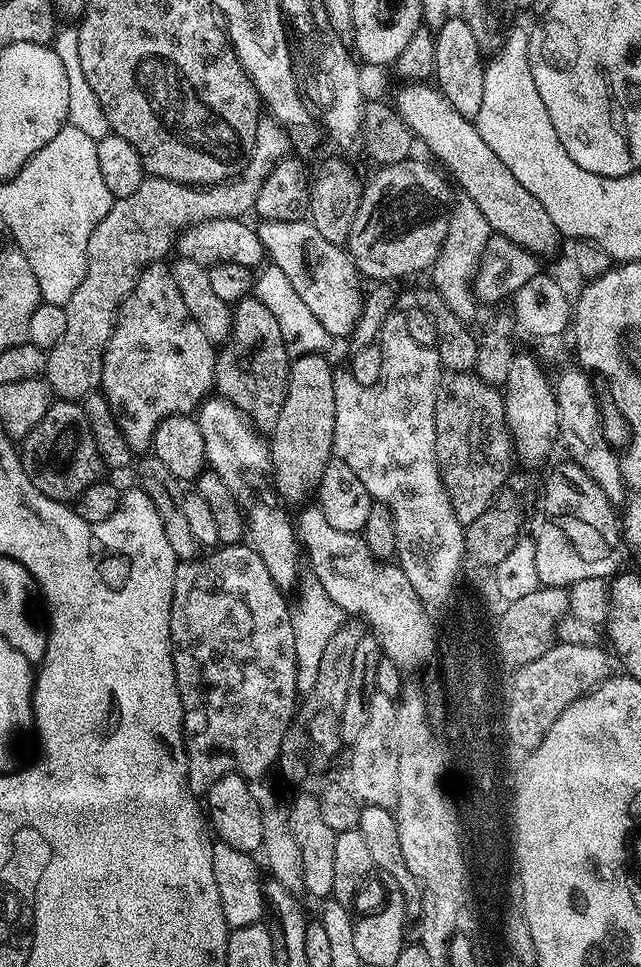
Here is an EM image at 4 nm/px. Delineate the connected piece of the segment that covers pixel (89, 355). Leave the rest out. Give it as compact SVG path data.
M148 176L138 186L138 190L134 190L134 194L113 199L112 208L106 218L102 218L102 222L94 226L94 234L90 234L86 278L82 278L82 286L74 290L70 302L64 305L66 334L62 334L58 346L47 349L46 352L48 361L44 367L44 376L53 393L59 399L80 402L100 388L104 351L112 337L112 327L116 325L116 313L120 310L121 302L130 294L143 269L163 261L164 255L173 251L181 230L189 224L197 224L203 220L239 220L247 217L247 212L251 213L255 207L254 201L244 200L244 192L224 192L224 188L219 184L209 184L205 190L200 186L179 184L157 176Z

